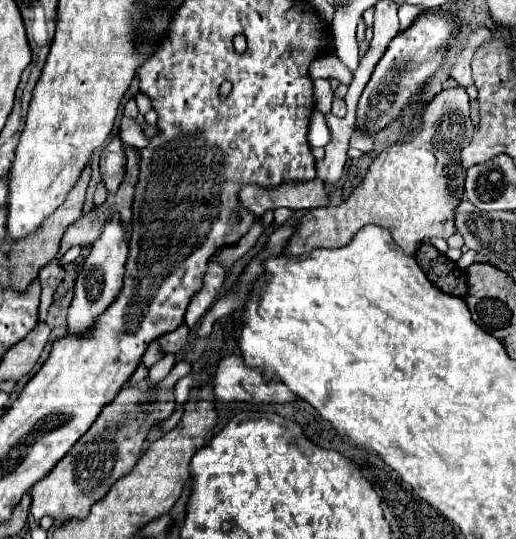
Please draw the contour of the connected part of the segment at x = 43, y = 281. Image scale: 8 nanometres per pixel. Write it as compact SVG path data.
M54 259L50 265L46 265L46 269L40 271L38 281L42 285L42 297L40 297L40 307L38 307L38 321L46 321L46 313L48 307L52 305L52 295L58 287L58 283L64 277L64 269L58 267L58 261Z

